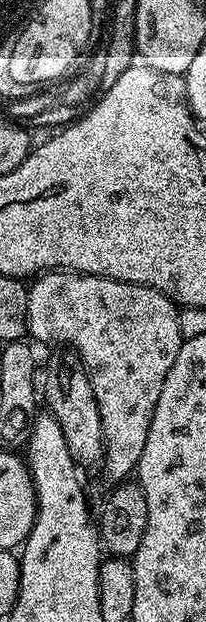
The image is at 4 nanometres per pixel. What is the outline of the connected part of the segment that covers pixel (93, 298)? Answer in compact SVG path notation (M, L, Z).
M47 270L37 277L28 288L28 322L30 323L28 332L35 336L42 344L58 344L54 346L69 346L78 353L82 364L86 367L86 373L90 375L92 390L96 394L96 406L100 410L102 419L102 437L106 443L104 453L104 469L110 482L122 482L126 476L137 469L140 462L140 453L144 451L144 442L148 439L148 426L152 422L152 414L156 410L156 402L160 402L160 389L164 387L164 378L168 378L168 370L172 370L172 362L176 362L176 354L180 350L183 339L180 334L180 322L178 321L179 309L170 297L162 292L157 292L151 288L145 288L139 284L129 284L119 280L109 280L103 276L89 276L83 272L72 272L69 270Z

